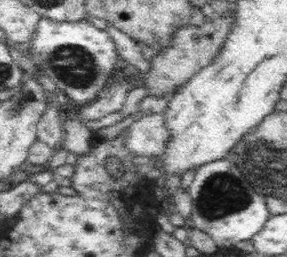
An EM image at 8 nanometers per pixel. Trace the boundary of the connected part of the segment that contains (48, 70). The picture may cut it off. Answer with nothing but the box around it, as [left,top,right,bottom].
[18,17,120,105]

